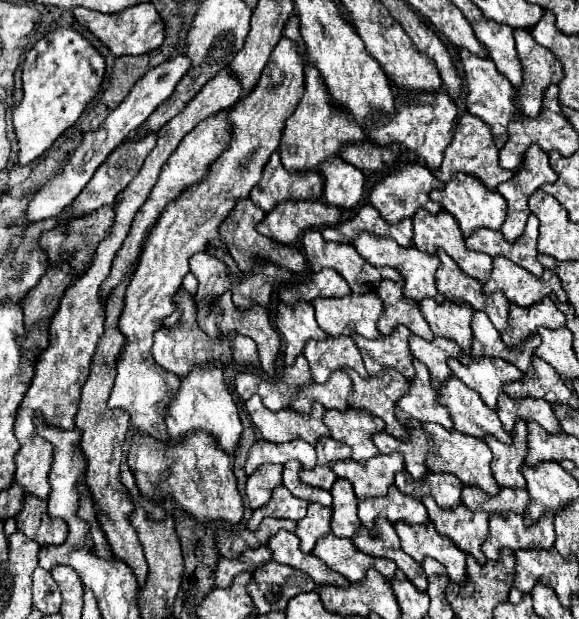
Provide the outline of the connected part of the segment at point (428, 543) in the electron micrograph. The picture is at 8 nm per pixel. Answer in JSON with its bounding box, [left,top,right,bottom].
[394,522,468,584]

